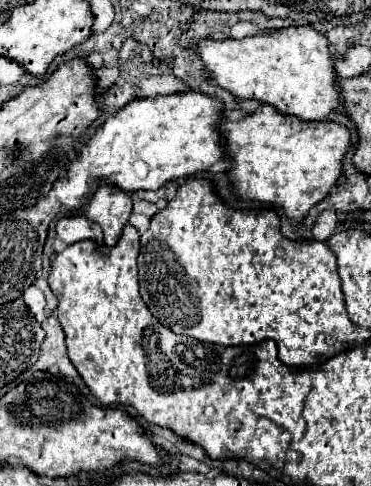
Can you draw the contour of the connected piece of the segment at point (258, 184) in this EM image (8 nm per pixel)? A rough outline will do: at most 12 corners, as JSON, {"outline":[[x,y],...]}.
{"outline":[[259,107],[223,121],[243,199],[301,225],[343,175],[347,127]]}

